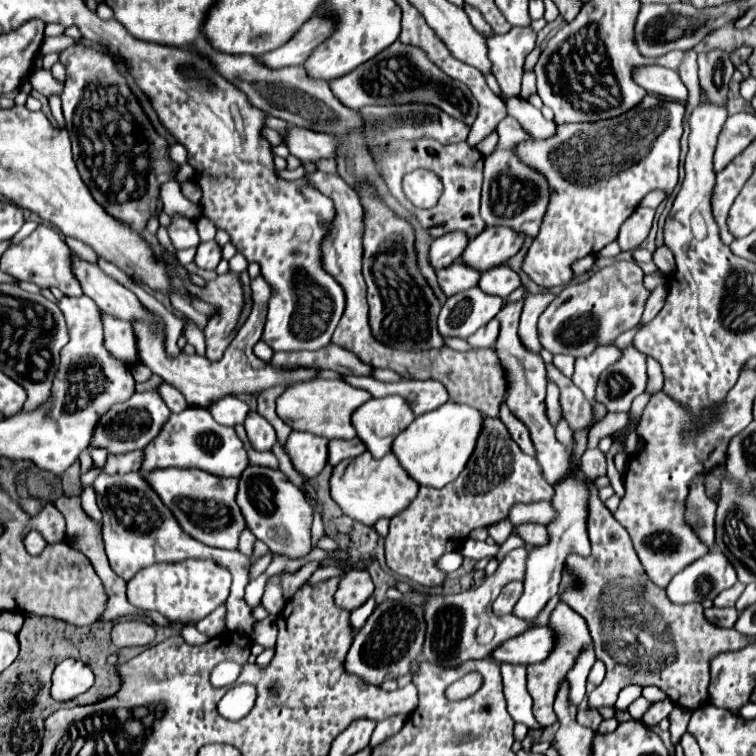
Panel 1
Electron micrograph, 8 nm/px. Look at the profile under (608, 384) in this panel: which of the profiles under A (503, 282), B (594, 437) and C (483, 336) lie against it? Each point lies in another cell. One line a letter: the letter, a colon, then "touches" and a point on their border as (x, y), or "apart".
A: apart
B: touches (617, 412)
C: apart

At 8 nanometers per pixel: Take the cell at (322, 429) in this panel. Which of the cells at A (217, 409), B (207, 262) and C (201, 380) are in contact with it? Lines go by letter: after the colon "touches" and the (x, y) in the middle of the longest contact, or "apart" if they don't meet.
A: apart
B: apart
C: touches (301, 381)

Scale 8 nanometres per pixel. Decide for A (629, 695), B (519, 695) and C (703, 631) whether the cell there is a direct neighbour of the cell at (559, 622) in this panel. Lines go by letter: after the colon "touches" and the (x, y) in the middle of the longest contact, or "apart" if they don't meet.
A: apart
B: touches (526, 681)
C: touches (581, 617)

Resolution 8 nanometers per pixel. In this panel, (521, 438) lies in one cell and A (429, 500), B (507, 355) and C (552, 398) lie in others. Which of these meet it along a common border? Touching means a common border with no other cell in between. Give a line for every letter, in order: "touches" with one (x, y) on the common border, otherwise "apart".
A: touches (513, 440)
B: touches (523, 425)
C: apart

